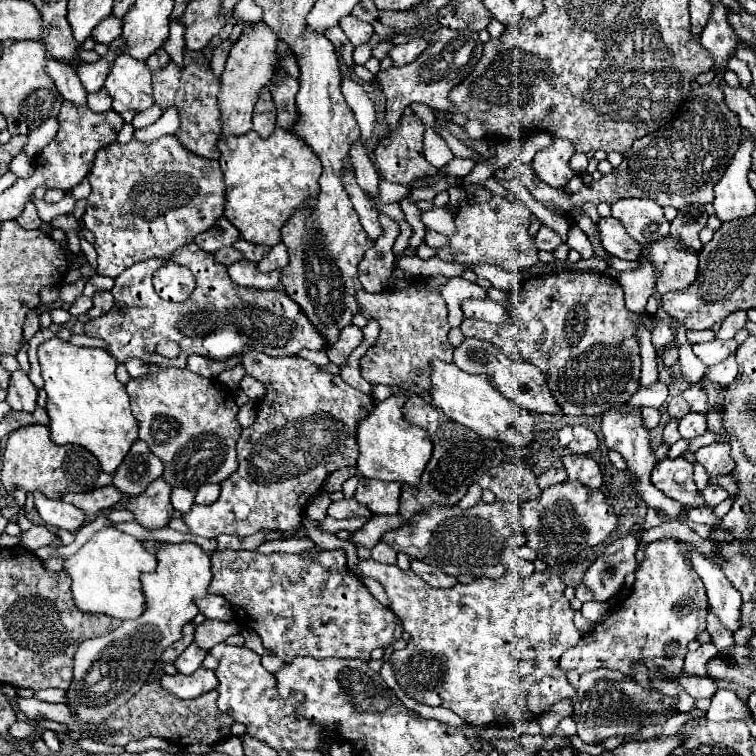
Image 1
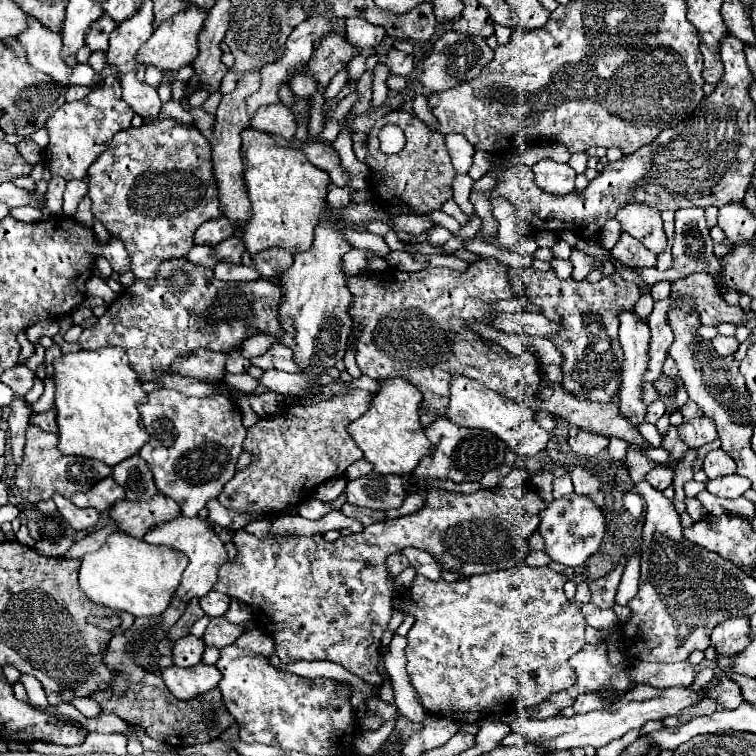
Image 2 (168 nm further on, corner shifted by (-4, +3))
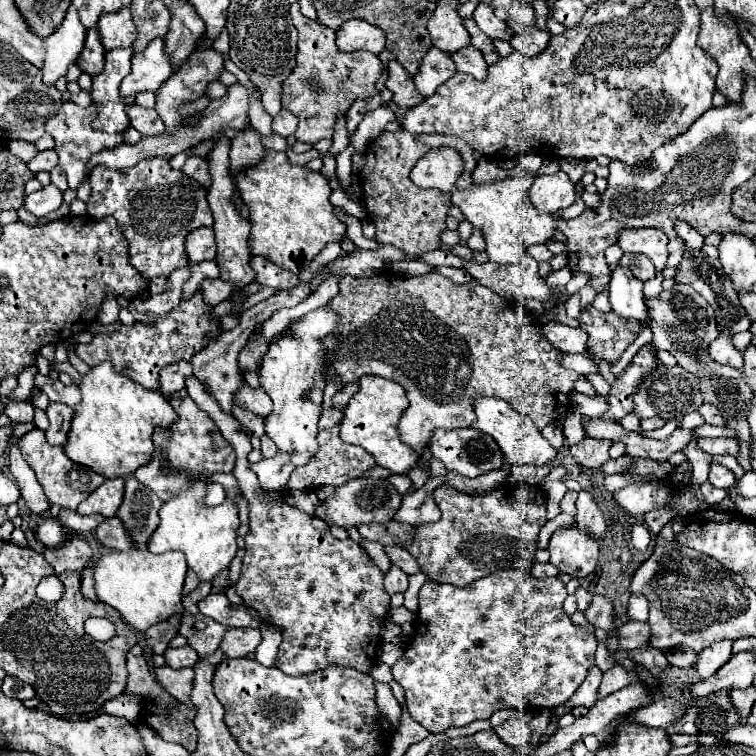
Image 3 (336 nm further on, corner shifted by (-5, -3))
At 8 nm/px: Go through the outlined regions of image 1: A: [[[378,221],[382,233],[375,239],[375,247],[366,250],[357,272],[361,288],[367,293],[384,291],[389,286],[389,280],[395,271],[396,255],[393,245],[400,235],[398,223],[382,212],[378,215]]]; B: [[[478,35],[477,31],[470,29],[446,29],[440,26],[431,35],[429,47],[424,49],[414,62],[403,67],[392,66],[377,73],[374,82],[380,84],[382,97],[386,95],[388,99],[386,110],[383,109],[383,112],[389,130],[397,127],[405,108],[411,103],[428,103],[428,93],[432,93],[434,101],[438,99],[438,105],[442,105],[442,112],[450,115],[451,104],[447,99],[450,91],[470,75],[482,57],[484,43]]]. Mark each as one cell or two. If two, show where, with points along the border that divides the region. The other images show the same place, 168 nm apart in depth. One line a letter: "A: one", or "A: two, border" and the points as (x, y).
A: one
B: one

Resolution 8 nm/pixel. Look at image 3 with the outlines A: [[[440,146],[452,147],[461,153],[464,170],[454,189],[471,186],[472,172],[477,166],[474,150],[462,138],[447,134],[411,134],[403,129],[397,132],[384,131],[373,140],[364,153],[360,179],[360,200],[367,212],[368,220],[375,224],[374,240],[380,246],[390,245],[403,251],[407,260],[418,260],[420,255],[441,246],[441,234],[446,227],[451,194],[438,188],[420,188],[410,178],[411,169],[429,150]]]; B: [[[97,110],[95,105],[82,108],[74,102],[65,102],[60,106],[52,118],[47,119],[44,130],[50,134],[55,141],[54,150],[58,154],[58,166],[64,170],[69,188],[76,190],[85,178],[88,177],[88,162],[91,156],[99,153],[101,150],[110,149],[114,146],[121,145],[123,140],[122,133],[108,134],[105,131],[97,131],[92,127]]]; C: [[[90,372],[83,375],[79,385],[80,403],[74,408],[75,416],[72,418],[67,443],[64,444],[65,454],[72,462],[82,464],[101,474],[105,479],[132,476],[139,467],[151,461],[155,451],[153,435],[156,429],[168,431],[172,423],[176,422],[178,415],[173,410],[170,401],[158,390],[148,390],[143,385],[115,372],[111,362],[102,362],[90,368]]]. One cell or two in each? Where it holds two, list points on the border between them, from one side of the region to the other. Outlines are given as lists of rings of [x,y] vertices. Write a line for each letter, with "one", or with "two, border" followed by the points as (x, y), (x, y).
A: one
B: one
C: one

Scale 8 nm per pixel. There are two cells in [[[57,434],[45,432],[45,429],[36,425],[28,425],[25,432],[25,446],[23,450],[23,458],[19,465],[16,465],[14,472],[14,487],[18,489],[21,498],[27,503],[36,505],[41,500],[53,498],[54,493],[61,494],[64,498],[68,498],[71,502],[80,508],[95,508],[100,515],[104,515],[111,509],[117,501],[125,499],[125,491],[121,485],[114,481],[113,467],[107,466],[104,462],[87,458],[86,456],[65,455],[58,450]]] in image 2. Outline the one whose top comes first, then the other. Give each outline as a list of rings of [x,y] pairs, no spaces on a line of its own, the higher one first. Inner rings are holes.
[[[28,425],[23,458],[21,463],[16,465],[13,477],[13,485],[26,503],[36,505],[41,500],[53,498],[54,493],[69,499],[74,493],[90,491],[97,482],[113,475],[113,467],[107,466],[104,462],[86,456],[63,454],[58,450],[57,441],[57,434],[45,432],[45,429],[36,425]]]
[[[113,475],[97,482],[90,491],[74,493],[71,502],[80,508],[95,508],[100,515],[104,515],[117,501],[125,499],[125,491],[114,481]]]

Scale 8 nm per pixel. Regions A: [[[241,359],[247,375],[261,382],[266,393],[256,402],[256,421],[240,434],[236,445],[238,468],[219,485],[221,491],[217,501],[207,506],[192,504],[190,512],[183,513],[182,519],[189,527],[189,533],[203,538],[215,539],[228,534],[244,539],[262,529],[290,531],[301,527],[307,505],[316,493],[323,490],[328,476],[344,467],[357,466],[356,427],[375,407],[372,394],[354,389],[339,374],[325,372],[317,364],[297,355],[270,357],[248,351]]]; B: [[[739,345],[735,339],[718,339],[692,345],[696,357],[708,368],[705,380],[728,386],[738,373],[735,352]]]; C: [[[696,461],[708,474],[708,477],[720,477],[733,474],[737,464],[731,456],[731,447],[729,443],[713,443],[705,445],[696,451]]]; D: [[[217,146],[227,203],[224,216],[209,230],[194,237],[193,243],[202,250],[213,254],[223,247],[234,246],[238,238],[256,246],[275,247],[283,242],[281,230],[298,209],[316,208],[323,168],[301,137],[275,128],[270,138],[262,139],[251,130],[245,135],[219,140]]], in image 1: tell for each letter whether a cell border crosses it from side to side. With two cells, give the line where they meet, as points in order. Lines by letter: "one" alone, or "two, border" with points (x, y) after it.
A: one
B: two, border (734, 354), (730, 354), (720, 362), (707, 366)
C: one
D: two, border (225, 215), (225, 218), (238, 231), (241, 237)

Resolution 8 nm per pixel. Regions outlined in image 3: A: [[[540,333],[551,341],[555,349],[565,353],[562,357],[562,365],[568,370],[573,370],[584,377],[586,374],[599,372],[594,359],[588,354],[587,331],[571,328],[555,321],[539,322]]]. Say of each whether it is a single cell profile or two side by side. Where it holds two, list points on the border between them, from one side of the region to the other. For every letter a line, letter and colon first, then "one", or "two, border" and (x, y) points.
A: two, border (565, 354), (568, 352), (578, 352), (591, 359)

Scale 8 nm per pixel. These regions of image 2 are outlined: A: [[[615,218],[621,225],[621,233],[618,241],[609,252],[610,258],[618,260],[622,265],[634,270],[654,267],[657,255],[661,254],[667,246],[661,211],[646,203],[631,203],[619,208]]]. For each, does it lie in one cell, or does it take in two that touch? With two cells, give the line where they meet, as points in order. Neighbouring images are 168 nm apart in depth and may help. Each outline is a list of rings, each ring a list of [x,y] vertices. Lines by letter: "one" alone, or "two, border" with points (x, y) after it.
A: two, border (621, 232), (625, 231), (633, 236), (656, 255)

